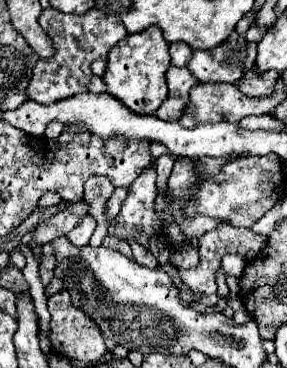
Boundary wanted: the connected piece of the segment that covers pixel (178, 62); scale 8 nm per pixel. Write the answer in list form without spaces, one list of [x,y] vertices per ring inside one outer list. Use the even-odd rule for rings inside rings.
[[[172,42],[170,44],[170,56],[174,66],[186,66],[192,58],[192,48],[186,42]]]

